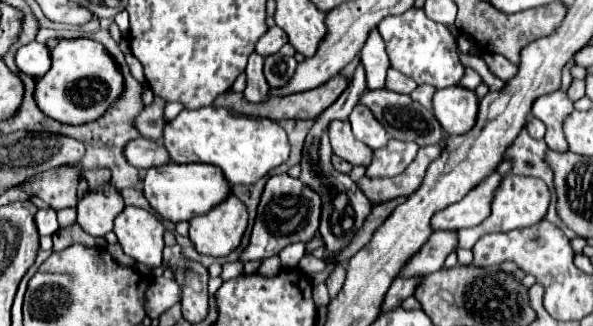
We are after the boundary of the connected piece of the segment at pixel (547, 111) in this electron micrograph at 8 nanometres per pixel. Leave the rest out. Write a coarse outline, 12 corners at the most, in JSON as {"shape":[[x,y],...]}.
{"shape":[[562,90],[540,96],[532,114],[546,124],[544,142],[566,152],[562,124],[574,110]]}

